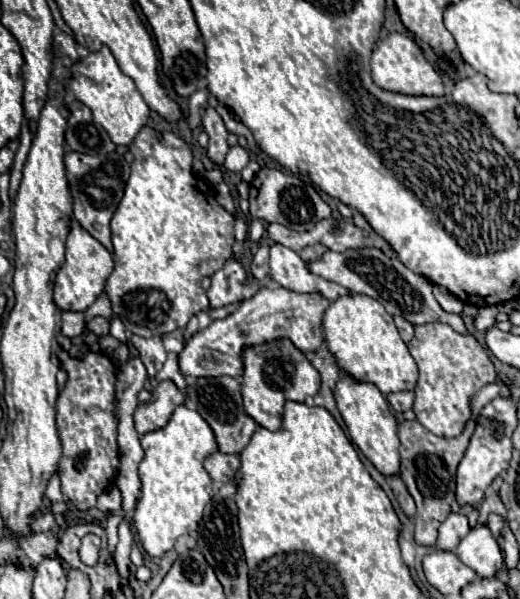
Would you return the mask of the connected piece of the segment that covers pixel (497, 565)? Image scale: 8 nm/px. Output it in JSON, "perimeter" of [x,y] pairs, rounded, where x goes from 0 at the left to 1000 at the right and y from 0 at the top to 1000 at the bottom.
{"perimeter":[[[910,880],[879,913],[879,930],[906,947],[917,963],[948,963],[967,947],[967,923],[960,903],[948,900],[940,880]]]}

